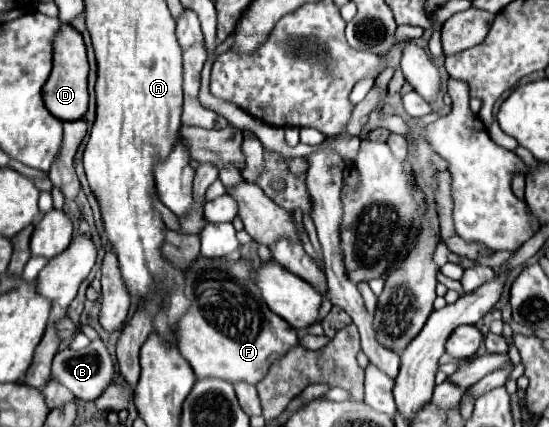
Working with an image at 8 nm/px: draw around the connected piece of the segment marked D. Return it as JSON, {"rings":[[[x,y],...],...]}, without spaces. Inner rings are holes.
{"rings":[[[62,24],[58,34],[52,38],[52,56],[54,56],[54,68],[42,88],[44,106],[58,120],[64,120],[64,122],[80,120],[88,110],[88,88],[86,88],[88,86],[88,58],[86,58],[86,46],[84,46],[82,34],[74,30],[70,24]]]}

